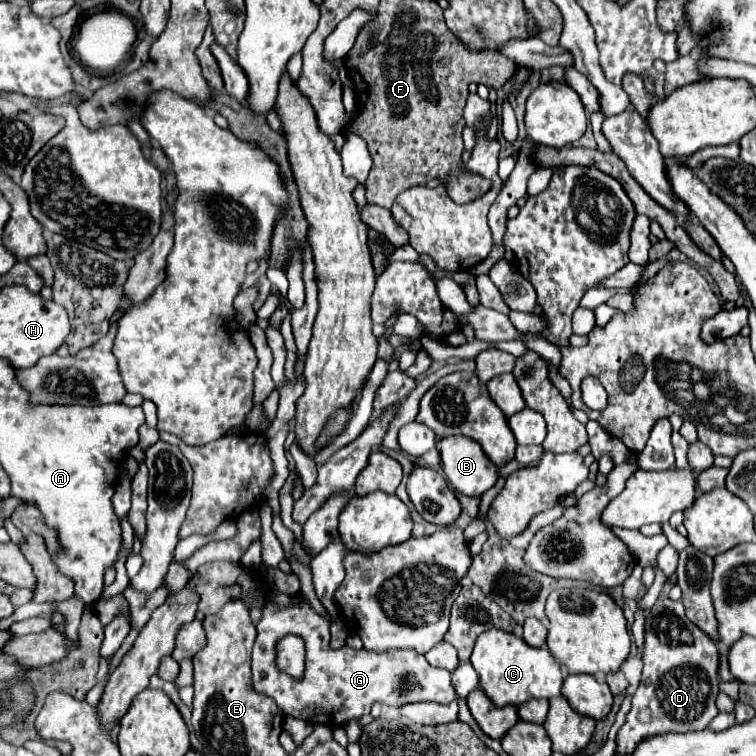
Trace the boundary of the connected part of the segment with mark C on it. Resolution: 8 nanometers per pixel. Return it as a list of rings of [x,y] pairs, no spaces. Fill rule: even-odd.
[[[486,630],[476,638],[472,666],[480,676],[480,688],[496,704],[520,706],[530,698],[554,698],[562,688],[562,672],[548,648],[532,648],[512,632]]]

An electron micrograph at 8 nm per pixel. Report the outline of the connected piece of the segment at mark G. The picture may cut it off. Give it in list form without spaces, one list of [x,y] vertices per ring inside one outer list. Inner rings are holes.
[[[298,594],[292,596],[294,602],[290,606],[278,606],[274,602],[264,602],[262,604],[262,620],[258,624],[258,638],[254,644],[252,652],[252,688],[256,692],[268,694],[274,698],[278,708],[284,710],[284,714],[300,718],[304,722],[328,722],[342,726],[348,720],[356,720],[364,714],[370,714],[370,706],[374,702],[382,702],[386,706],[404,706],[408,702],[438,702],[438,704],[448,704],[456,698],[454,686],[450,682],[450,672],[442,668],[432,668],[424,656],[416,654],[414,650],[390,650],[390,652],[368,652],[368,650],[352,650],[352,648],[338,648],[332,650],[330,646],[330,636],[328,636],[328,620],[324,620],[312,606],[310,602]],[[296,634],[304,640],[306,644],[306,670],[302,678],[292,678],[290,674],[284,674],[276,666],[276,644],[280,638]]]

